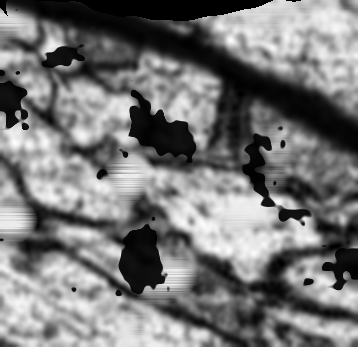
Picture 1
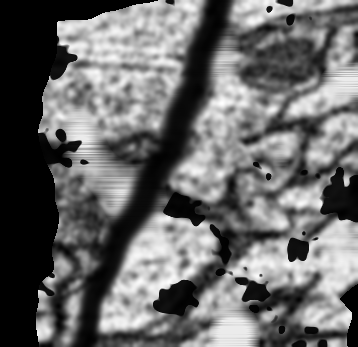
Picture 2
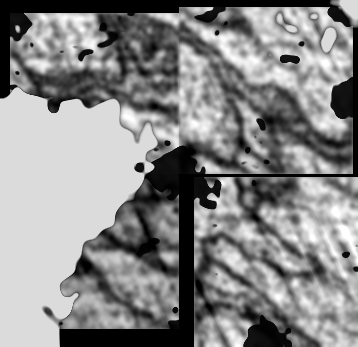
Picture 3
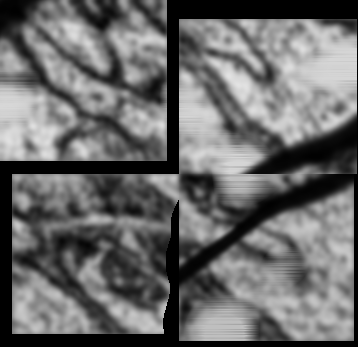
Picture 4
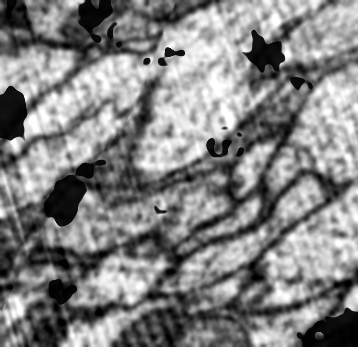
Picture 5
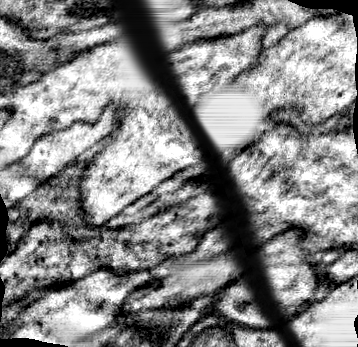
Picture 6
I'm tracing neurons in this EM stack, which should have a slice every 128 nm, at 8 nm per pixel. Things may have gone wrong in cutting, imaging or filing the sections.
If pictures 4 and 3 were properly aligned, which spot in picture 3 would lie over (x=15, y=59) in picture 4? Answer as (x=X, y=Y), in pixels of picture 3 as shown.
(x=95, y=281)

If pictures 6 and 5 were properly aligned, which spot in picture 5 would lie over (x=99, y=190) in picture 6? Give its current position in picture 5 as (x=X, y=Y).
(x=103, y=182)

